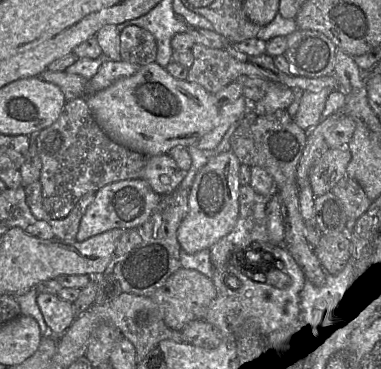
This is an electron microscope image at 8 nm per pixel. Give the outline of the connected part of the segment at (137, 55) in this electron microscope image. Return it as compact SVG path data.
M128 26L120 33L121 62L145 66L155 62L157 44L145 29Z

